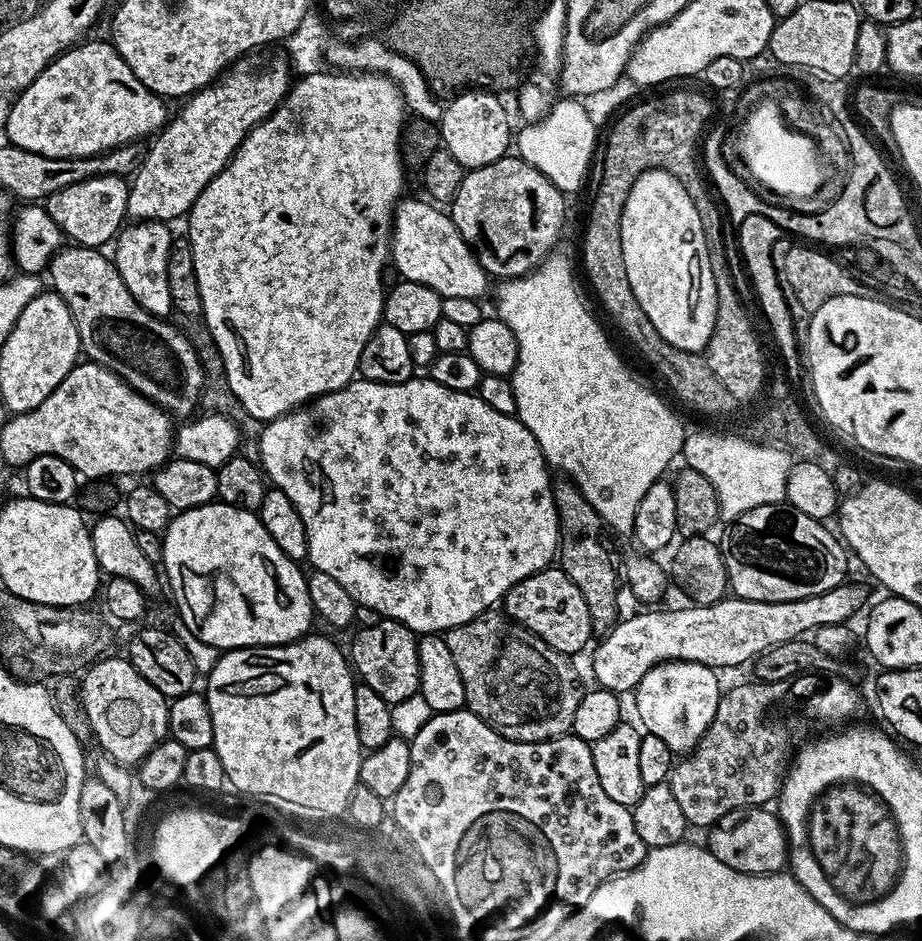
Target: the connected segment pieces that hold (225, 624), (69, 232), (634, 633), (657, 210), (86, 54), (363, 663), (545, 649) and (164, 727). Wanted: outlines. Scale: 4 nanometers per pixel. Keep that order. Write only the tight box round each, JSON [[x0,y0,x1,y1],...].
[[162,502,314,650],[46,176,129,249],[592,582,868,694],[622,168,716,353],[6,38,170,158],[350,618,420,704],[443,610,585,742],[80,654,169,765]]

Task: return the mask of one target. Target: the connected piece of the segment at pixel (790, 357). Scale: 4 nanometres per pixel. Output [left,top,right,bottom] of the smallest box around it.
[738,214,802,367]

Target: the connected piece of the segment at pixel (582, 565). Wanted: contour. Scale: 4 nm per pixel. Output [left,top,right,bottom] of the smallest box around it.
[552,474,617,634]

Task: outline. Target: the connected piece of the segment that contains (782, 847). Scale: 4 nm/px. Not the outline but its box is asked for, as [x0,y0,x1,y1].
[706,807,788,876]

